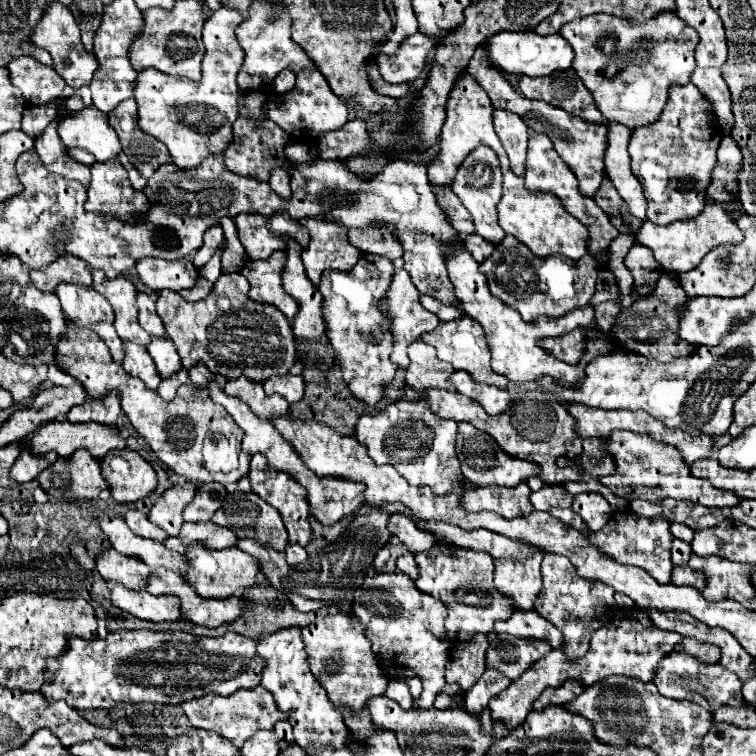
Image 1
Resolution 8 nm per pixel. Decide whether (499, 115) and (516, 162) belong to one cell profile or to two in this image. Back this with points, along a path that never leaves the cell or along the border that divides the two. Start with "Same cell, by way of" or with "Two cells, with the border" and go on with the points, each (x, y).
Same cell, by way of (513, 139)

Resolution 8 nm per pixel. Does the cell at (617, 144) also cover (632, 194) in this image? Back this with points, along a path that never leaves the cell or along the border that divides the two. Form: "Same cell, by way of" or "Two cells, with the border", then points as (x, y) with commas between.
Same cell, by way of (622, 170)

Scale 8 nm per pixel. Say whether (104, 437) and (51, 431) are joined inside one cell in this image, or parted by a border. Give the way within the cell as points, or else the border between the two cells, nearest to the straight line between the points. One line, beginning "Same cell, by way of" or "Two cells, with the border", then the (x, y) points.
Same cell, by way of (99, 434)

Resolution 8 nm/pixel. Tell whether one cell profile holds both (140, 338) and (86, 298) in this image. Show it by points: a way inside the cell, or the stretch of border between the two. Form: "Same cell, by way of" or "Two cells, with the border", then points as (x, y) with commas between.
Two cells, with the border (92, 287), (112, 305), (115, 314), (114, 328), (123, 342)

